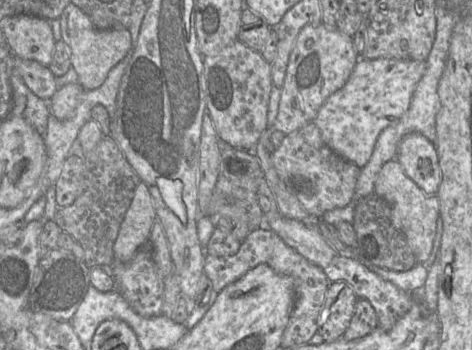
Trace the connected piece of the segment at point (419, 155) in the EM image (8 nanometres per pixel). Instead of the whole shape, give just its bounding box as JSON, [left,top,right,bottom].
[396,133,441,195]

